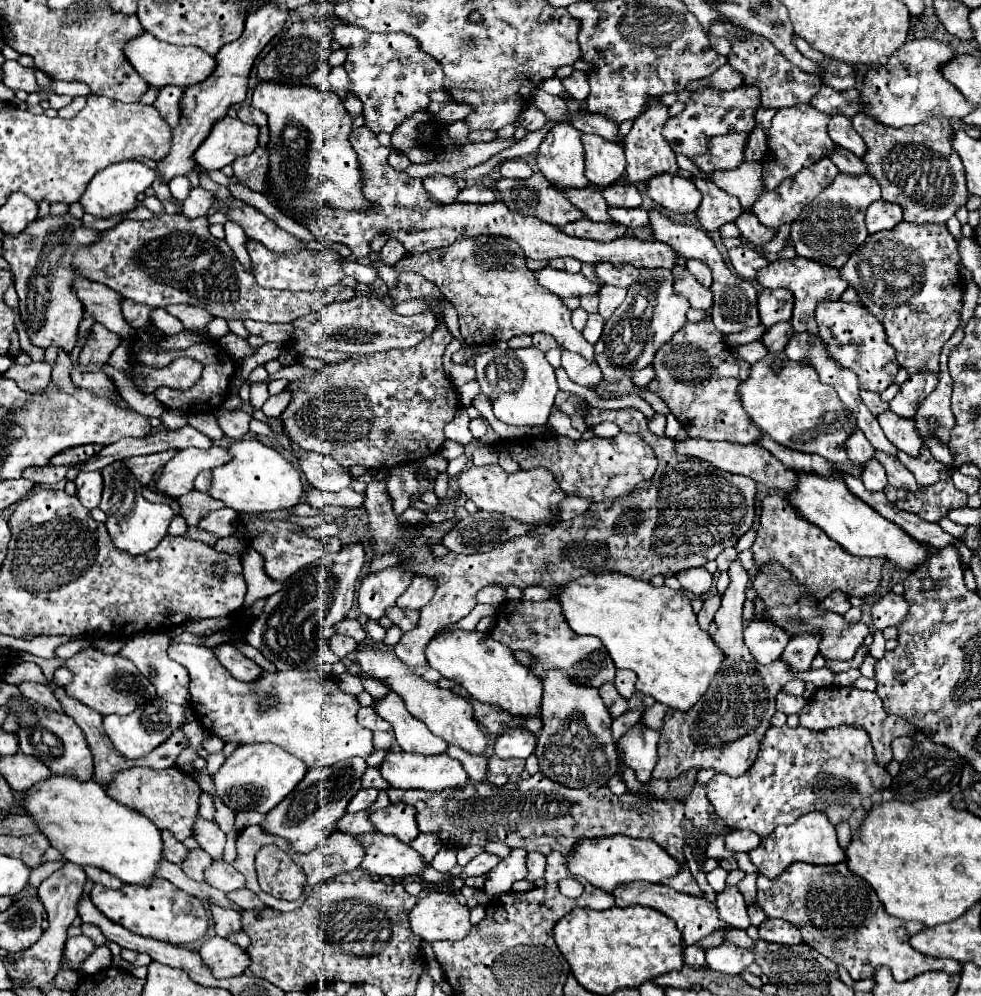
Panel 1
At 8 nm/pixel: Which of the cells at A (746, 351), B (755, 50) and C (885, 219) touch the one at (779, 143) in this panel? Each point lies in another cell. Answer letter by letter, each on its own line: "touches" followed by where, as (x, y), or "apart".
A: apart
B: touches (794, 105)
C: apart

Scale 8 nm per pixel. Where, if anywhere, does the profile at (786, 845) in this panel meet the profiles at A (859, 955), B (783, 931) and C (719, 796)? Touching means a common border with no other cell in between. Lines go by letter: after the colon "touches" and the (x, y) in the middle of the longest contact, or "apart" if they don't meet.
A: touches (799, 861)
B: apart
C: touches (799, 818)

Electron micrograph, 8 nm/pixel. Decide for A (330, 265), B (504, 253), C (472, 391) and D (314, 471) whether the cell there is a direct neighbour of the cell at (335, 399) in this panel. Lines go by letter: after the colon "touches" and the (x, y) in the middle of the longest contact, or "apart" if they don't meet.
A: apart
B: touches (424, 278)
C: touches (458, 398)
D: touches (322, 454)

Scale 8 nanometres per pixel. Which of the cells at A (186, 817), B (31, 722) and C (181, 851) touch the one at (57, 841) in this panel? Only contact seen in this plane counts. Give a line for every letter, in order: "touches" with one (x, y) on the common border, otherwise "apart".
A: touches (132, 808)
B: touches (73, 776)
C: touches (162, 844)

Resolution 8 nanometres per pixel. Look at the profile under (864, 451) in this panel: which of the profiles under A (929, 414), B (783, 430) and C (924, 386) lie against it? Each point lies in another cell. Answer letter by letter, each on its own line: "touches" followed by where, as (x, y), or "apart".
A: apart
B: touches (846, 441)
C: apart

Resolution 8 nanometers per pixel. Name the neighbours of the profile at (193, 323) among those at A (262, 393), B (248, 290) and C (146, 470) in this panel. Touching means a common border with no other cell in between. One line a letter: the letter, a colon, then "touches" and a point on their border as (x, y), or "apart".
A: apart
B: touches (193, 306)
C: apart

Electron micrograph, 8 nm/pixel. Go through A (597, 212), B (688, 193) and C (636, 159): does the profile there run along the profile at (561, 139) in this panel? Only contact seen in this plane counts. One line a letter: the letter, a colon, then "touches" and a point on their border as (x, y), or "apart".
A: touches (577, 188)
B: apart
C: apart

